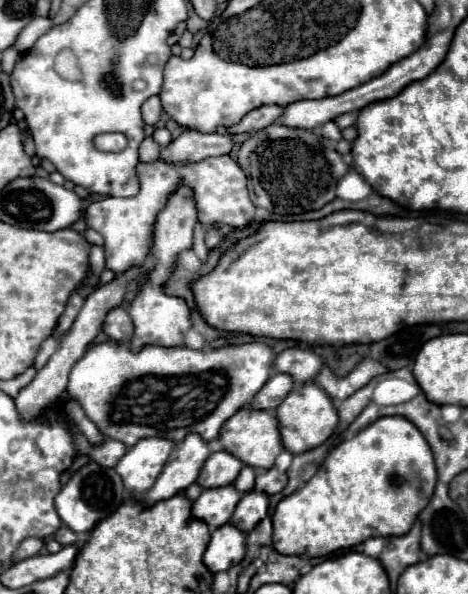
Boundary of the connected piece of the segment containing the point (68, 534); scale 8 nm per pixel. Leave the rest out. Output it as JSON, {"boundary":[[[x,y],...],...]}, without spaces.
{"boundary":[[[60,527],[58,533],[54,535],[54,539],[56,539],[60,545],[72,545],[72,543],[78,541],[78,535],[76,535],[72,529],[68,529],[68,527]]]}

